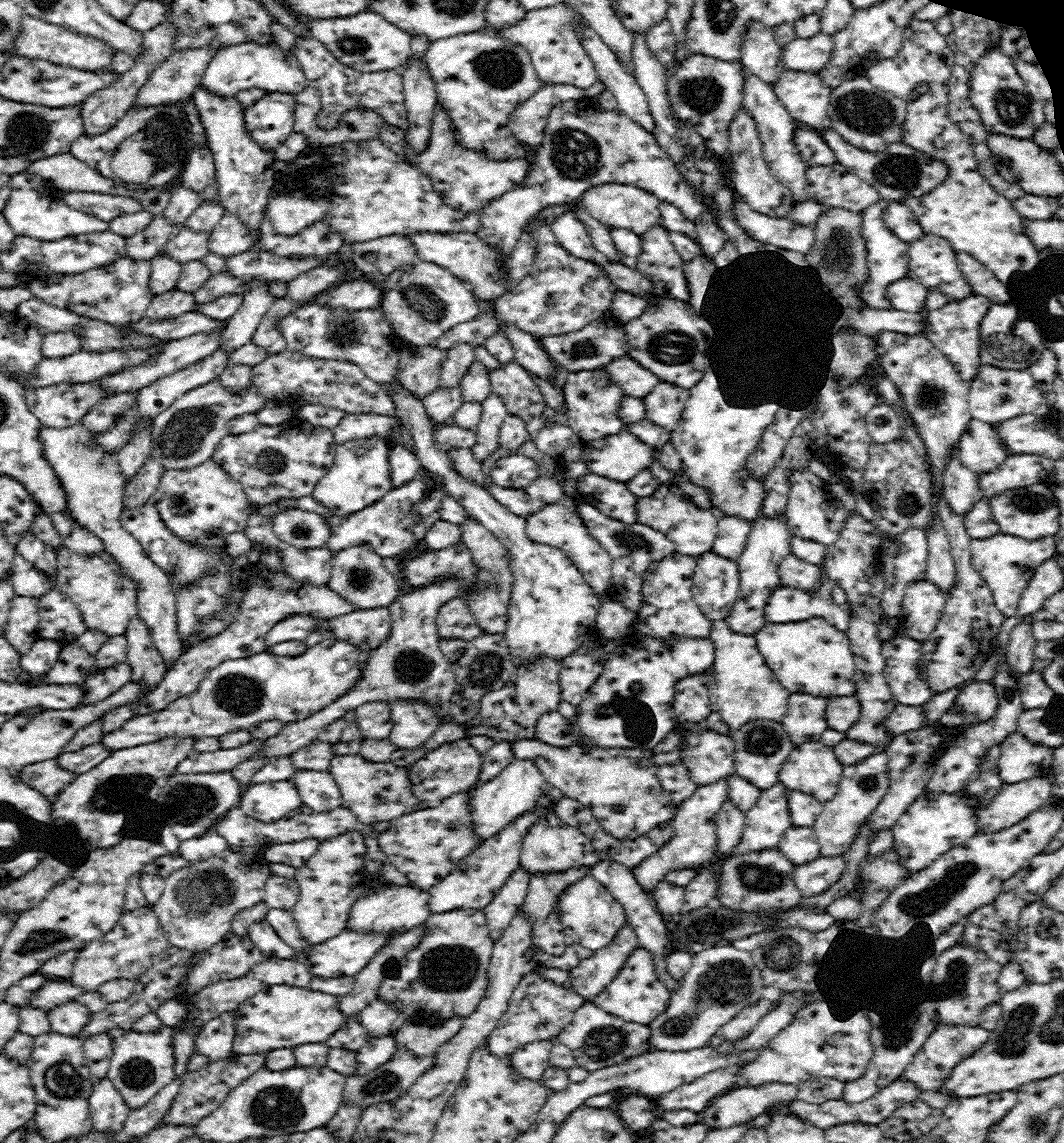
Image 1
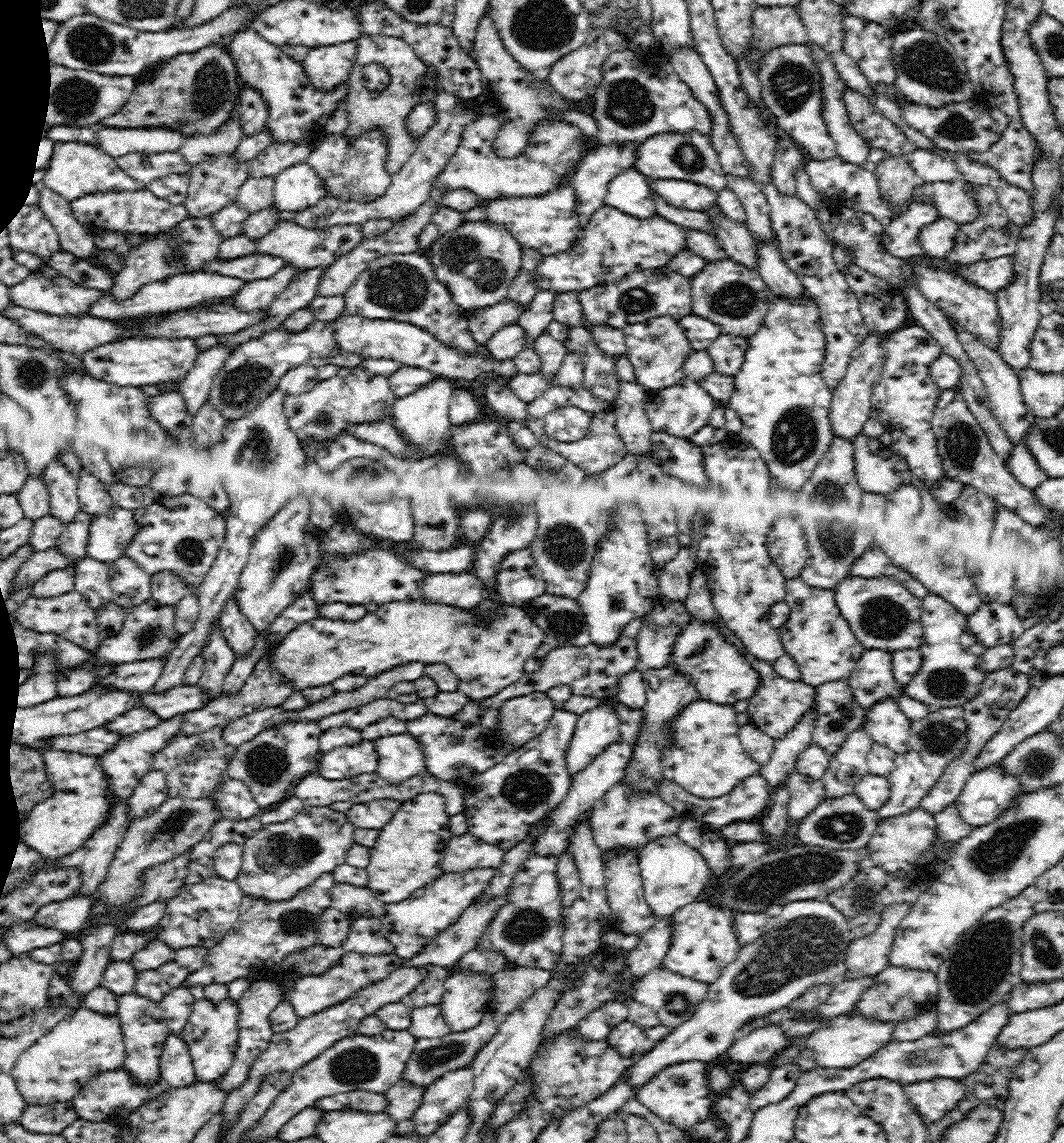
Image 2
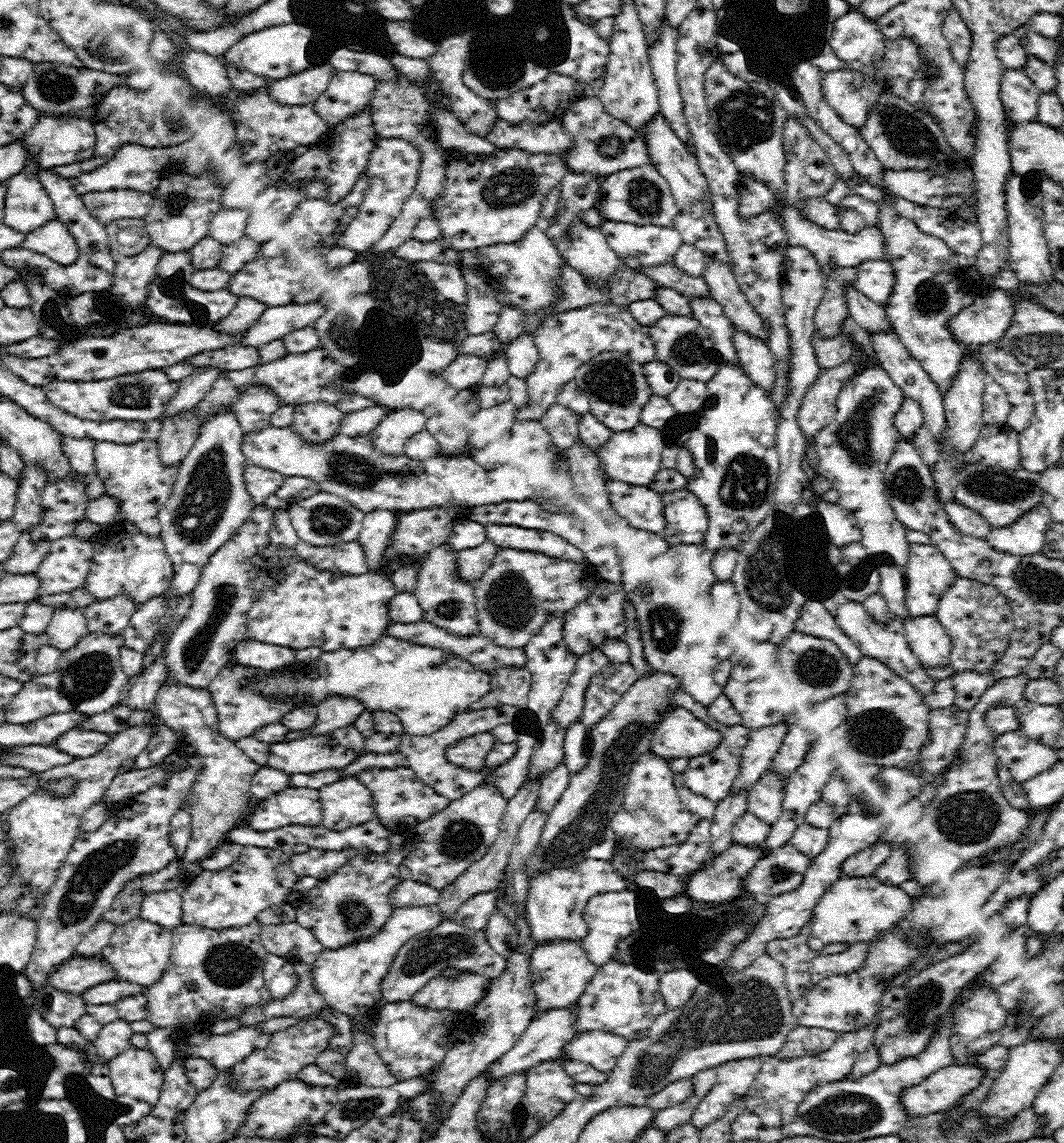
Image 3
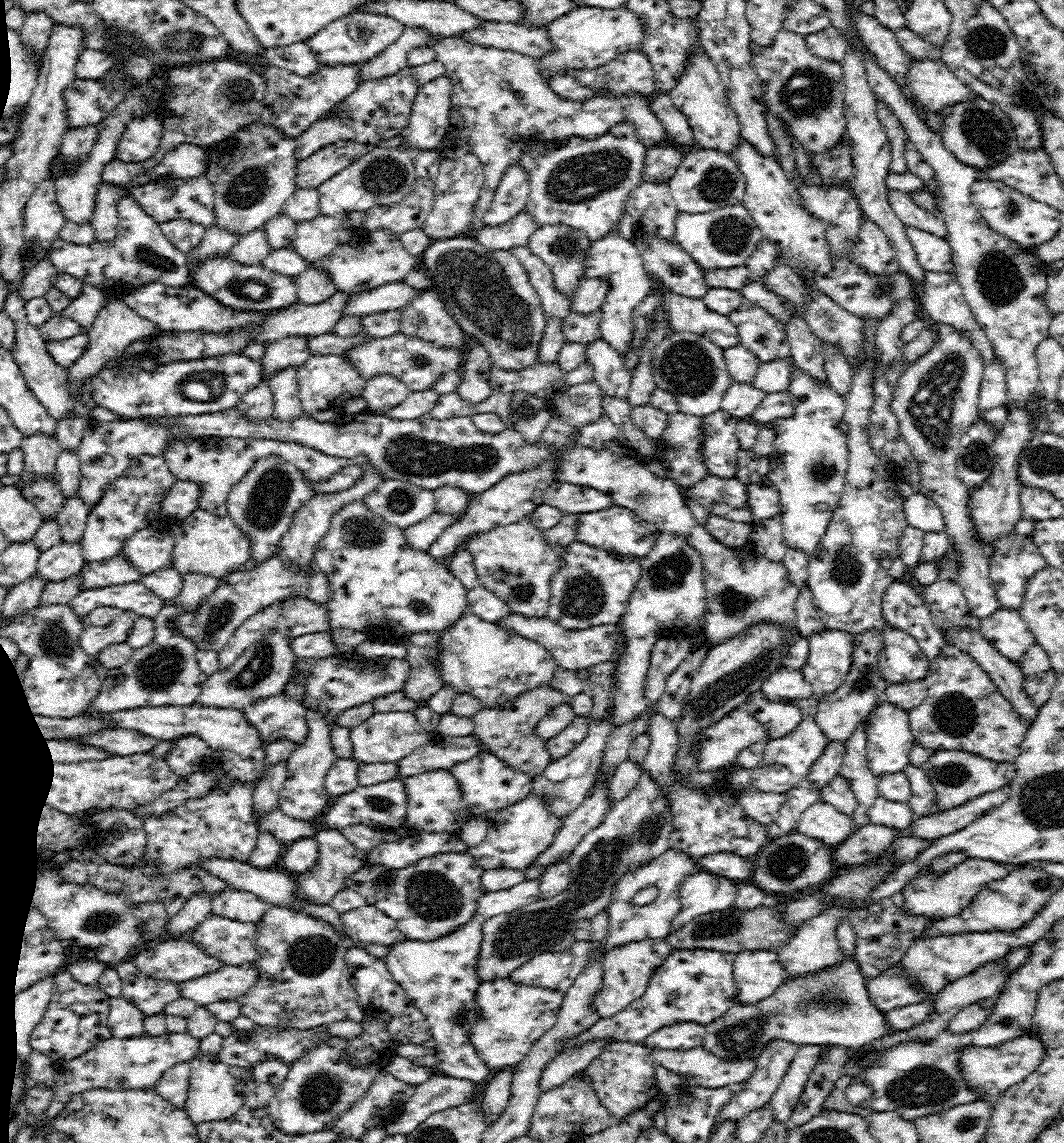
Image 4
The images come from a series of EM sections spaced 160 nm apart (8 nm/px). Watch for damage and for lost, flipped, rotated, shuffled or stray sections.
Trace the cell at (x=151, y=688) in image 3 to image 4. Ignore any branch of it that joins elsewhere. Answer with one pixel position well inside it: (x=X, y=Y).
(x=295, y=618)

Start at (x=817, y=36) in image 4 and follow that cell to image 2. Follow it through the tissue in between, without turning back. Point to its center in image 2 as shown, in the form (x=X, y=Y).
(x=773, y=26)

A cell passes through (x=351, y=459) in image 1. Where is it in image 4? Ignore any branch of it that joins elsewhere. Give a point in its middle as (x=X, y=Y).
(x=474, y=389)

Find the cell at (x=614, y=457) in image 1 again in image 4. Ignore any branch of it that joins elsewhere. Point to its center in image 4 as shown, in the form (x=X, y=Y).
(x=721, y=450)

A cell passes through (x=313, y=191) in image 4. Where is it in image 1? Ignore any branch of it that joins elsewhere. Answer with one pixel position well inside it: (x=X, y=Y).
(x=189, y=246)

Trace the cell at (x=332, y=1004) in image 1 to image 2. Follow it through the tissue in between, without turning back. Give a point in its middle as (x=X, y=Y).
(x=312, y=994)

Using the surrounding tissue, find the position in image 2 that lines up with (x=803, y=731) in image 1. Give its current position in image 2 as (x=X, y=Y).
(x=872, y=681)

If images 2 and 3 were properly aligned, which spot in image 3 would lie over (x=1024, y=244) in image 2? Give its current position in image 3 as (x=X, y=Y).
(x=972, y=295)

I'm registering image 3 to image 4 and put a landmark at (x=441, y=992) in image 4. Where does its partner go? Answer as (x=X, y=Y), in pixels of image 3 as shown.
(x=364, y=1005)

